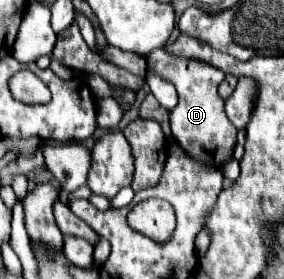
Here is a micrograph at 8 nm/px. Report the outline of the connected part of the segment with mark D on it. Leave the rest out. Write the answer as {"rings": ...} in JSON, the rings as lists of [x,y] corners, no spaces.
{"rings":[[[162,48],[148,56],[148,64],[154,66],[158,74],[170,80],[178,90],[180,100],[176,108],[170,112],[170,128],[178,144],[188,154],[192,154],[202,162],[210,162],[214,166],[220,166],[222,162],[226,162],[234,152],[236,128],[232,126],[232,122],[228,122],[224,114],[224,100],[218,94],[218,84],[224,80],[224,72],[200,60],[180,58]]]}

